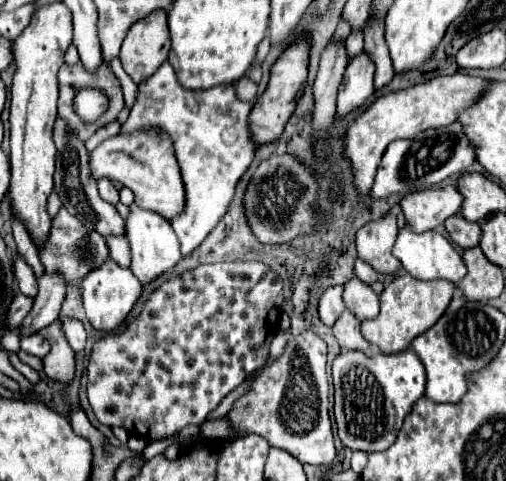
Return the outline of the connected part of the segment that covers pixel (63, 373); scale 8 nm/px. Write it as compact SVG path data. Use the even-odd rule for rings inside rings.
M55 321L53 325L37 331L41 337L45 337L51 345L51 351L43 360L43 370L47 377L55 381L71 381L75 375L75 353L65 339L65 333L61 331L61 325Z

